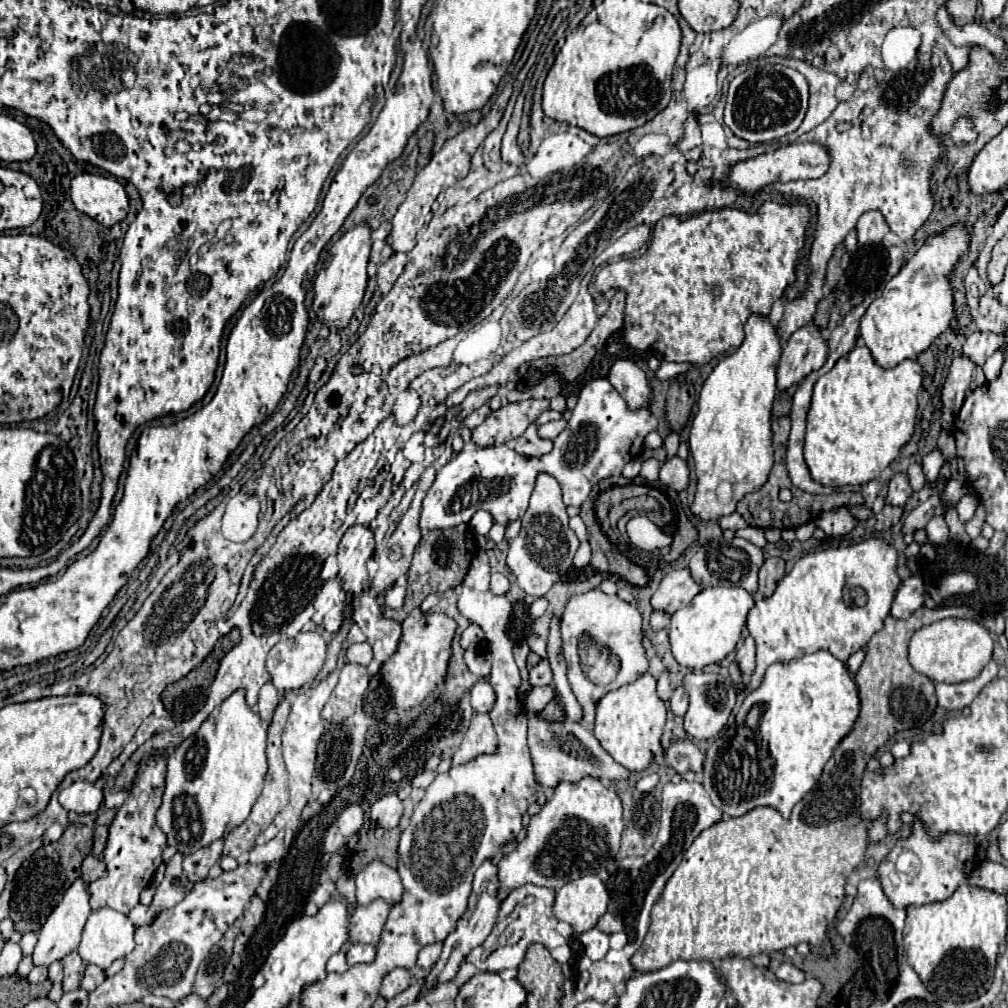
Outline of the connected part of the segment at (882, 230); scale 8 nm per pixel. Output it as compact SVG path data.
M876 209L866 211L860 219L858 219L858 243L866 245L866 243L880 243L884 239L884 235L890 231L882 213L878 213Z

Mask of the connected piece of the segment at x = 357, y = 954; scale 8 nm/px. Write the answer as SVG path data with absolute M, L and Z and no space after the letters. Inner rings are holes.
M350 943L346 947L346 961L348 965L356 963L372 963L376 957L376 945L364 945L364 943Z

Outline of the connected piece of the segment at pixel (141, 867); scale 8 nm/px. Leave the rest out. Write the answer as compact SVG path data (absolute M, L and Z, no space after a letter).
M162 753L160 757L156 757L156 759L148 759L148 761L142 765L142 769L140 769L140 773L138 773L138 777L136 777L136 781L134 781L134 789L132 789L130 797L128 797L128 799L124 801L124 805L118 809L118 813L116 813L116 817L114 817L114 821L112 821L112 825L110 825L110 835L108 835L108 843L106 843L106 849L104 849L104 863L106 863L106 867L108 867L108 875L106 875L104 879L96 879L96 881L92 881L92 883L88 885L92 909L100 909L100 907L108 905L108 907L112 907L114 911L120 911L120 913L126 913L126 915L128 915L130 909L138 905L138 897L140 897L142 889L150 885L150 881L152 881L152 877L154 877L154 873L156 873L156 869L162 865L162 853L164 853L164 849L166 849L166 845L168 845L168 843L166 843L166 833L164 833L164 831L158 827L158 823L156 823L156 811L158 811L158 805L160 805L160 799L162 799L164 777L166 777L166 765L162 763L162 757L164 757L164 753Z

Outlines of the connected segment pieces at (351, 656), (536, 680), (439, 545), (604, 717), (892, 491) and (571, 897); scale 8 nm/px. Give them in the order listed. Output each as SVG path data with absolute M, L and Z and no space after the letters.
M356 643L350 645L346 651L346 659L350 663L358 663L358 665L368 665L372 661L372 647L368 643Z
M540 661L536 667L532 667L532 669L530 669L530 675L528 675L528 683L530 683L532 687L550 685L550 683L552 683L550 663L548 663L548 661Z
M462 523L454 529L446 529L446 531L430 531L430 533L422 533L422 539L414 551L414 559L410 565L410 575L408 575L408 593L404 599L404 605L400 609L388 609L384 607L382 615L386 619L398 621L402 623L406 619L406 615L414 609L420 607L420 603L430 595L430 593L444 593L448 589L454 589L462 583L470 561L476 553L476 541L474 541L474 531L468 523Z
M644 673L636 681L606 693L598 701L594 735L620 765L634 773L642 773L654 761L654 755L662 751L660 737L664 723L666 703L656 695L656 679L650 673Z
M896 473L888 483L886 503L902 507L910 499L910 495L912 495L912 487L908 483L908 475L906 473Z
M598 875L580 877L578 881L570 881L556 891L554 915L560 921L570 923L574 933L580 935L596 927L598 917L606 913L609 895Z

